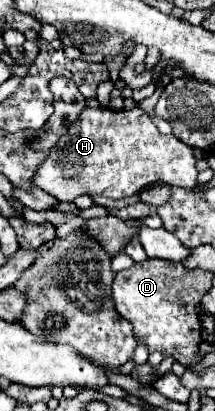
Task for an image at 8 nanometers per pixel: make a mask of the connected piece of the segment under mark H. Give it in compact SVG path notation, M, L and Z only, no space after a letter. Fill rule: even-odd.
M98 106L84 108L80 112L78 120L68 128L66 134L60 136L50 154L40 162L32 182L56 200L64 202L72 202L82 194L98 194L120 200L134 196L160 180L170 186L194 188L198 184L198 170L194 164L196 160L192 156L192 148L180 142L174 134L160 134L150 116L140 108L116 112L106 106ZM106 164L112 172L104 172Z

